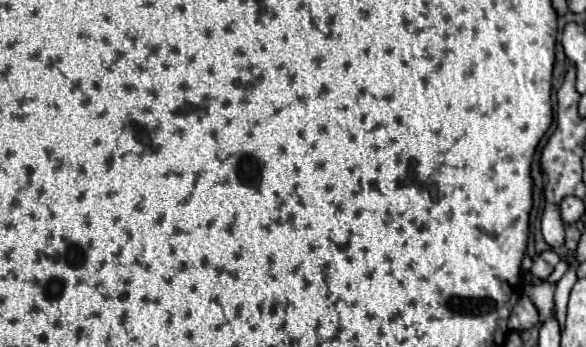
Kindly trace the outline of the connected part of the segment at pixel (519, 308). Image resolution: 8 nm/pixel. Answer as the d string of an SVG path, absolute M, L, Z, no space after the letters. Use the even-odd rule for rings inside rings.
M522 296L512 308L508 328L510 330L530 330L538 324L538 308L528 296Z

